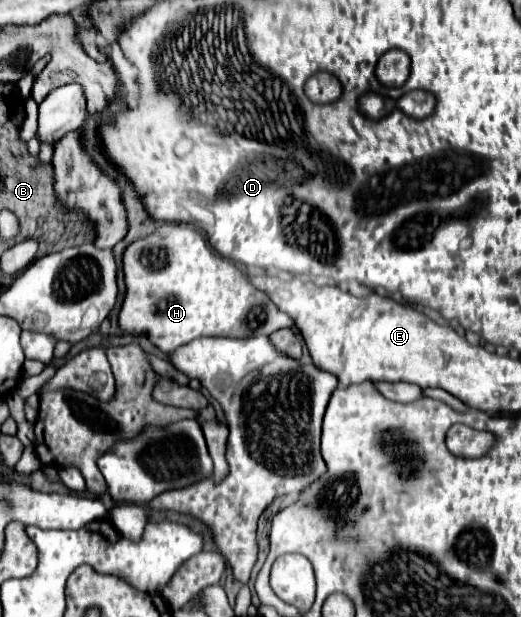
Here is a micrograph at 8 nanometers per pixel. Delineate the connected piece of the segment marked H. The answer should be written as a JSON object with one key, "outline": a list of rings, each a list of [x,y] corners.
{"outline":[[[163,223],[147,237],[127,245],[123,273],[127,291],[119,327],[129,335],[145,333],[163,353],[197,337],[257,337],[293,327],[291,317],[279,313],[233,261],[221,257],[199,231],[185,223]]]}

